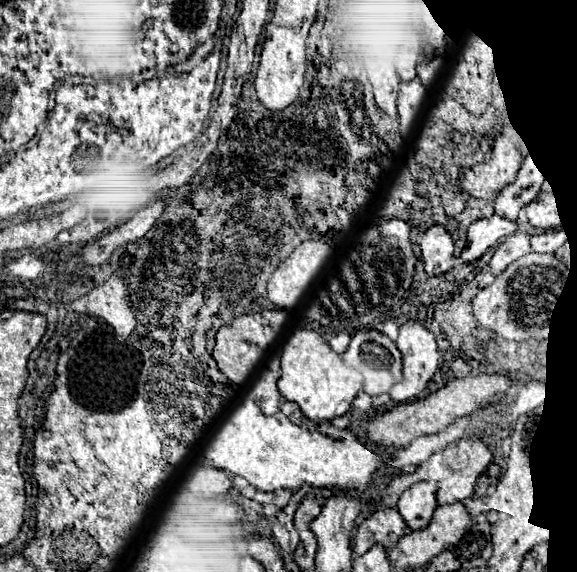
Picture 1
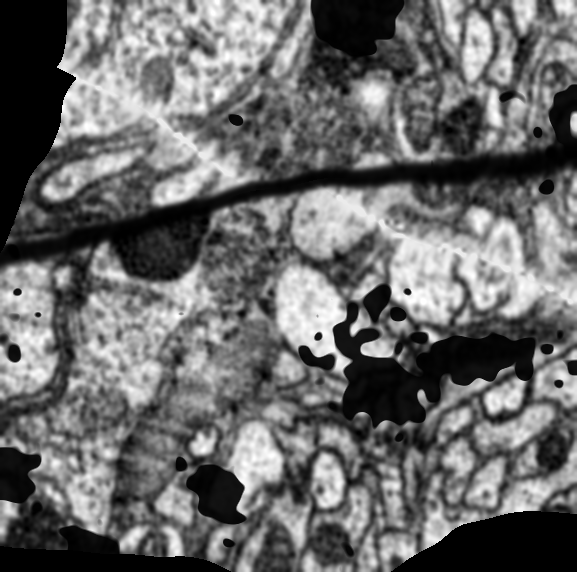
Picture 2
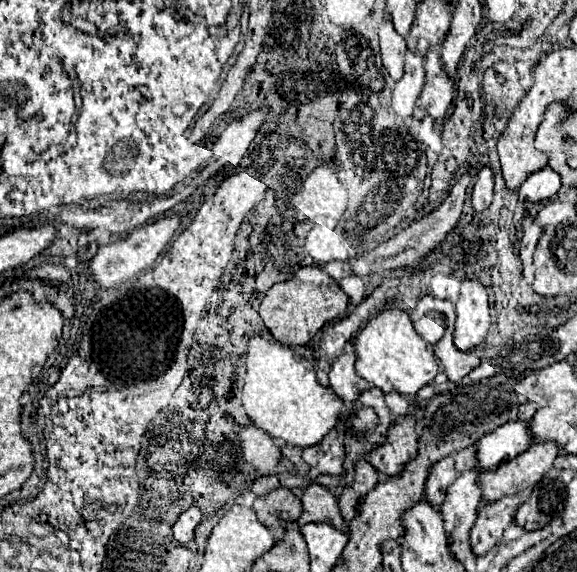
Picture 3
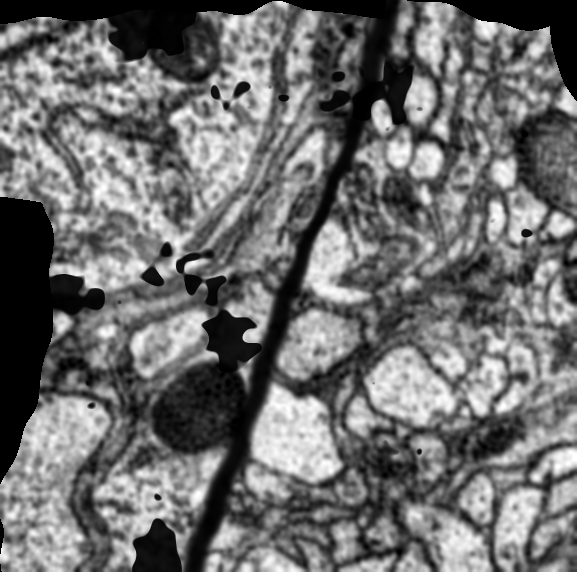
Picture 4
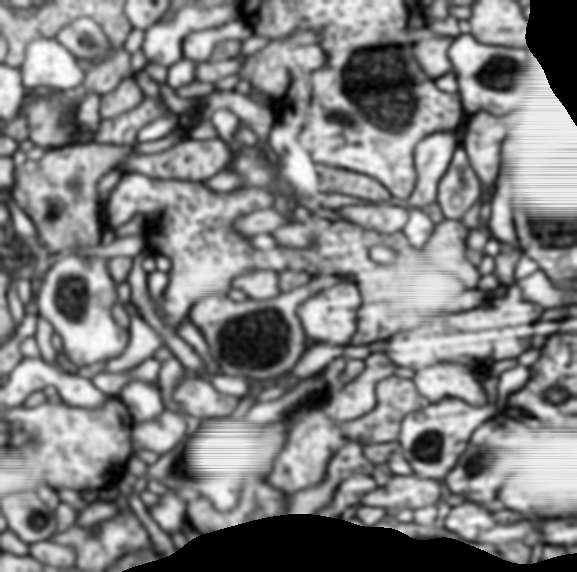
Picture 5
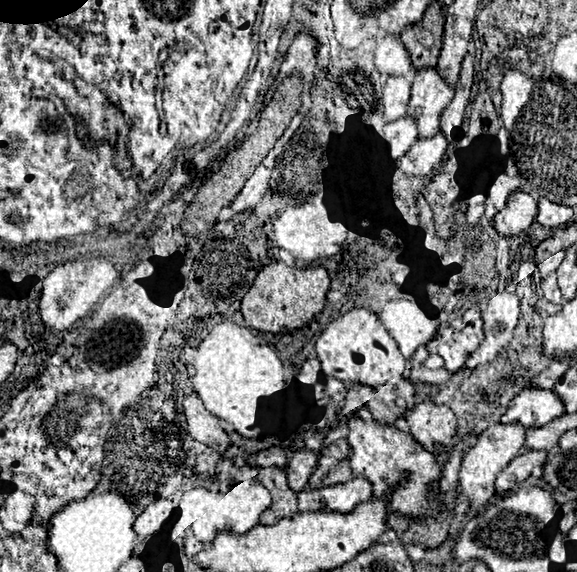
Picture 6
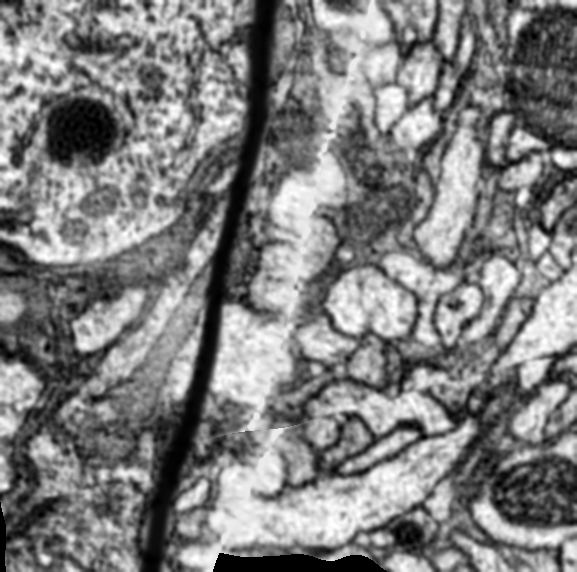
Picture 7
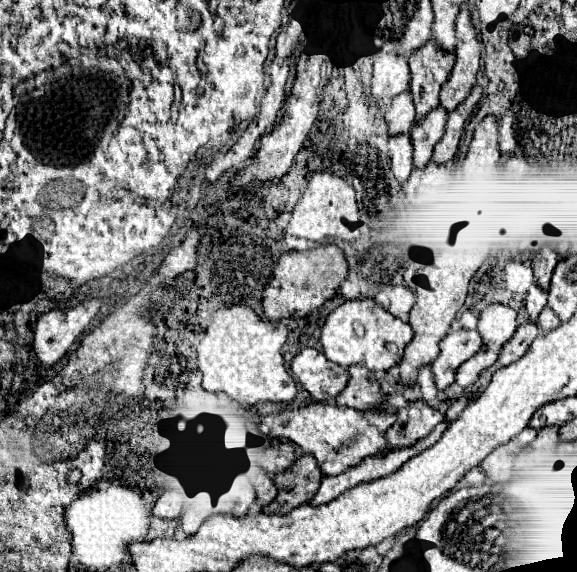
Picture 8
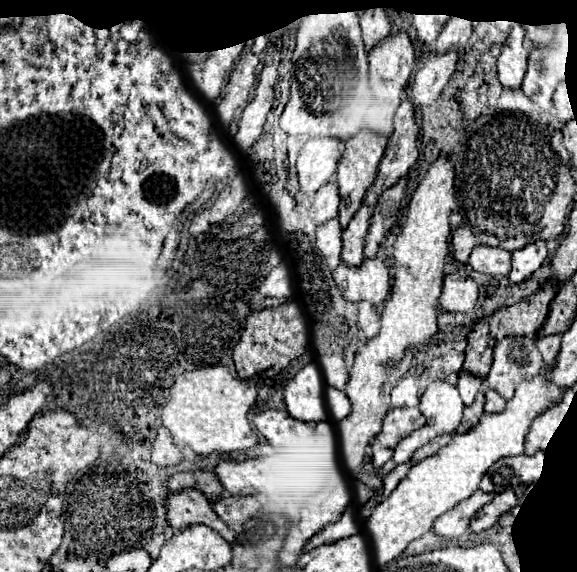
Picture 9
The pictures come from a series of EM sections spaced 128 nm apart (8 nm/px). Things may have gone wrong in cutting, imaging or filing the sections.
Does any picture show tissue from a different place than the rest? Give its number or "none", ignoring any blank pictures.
5

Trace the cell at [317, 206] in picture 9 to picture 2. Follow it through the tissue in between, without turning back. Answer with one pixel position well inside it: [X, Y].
[452, 5]

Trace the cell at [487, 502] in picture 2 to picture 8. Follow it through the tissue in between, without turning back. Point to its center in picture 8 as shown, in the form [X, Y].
[544, 448]

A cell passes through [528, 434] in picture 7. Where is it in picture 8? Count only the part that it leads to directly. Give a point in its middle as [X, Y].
[499, 465]

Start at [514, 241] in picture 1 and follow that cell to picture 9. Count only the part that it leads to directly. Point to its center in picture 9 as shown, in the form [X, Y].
[494, 402]

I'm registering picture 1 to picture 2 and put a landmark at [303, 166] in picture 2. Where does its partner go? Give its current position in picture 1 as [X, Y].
[235, 253]

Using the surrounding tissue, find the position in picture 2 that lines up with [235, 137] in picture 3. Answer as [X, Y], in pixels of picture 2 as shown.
[293, 104]

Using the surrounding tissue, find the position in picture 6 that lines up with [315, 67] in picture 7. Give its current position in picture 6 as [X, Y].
[335, 89]

